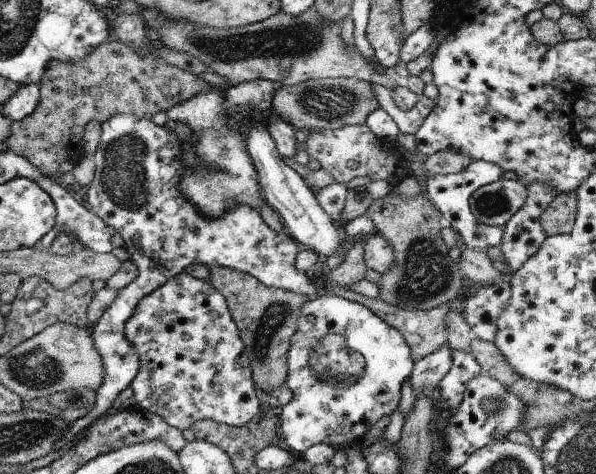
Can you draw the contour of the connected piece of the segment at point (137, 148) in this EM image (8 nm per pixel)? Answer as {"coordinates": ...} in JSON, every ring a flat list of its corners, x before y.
{"coordinates":[[114,113,102,121,100,124,100,137,96,151,93,153,94,175,92,183,88,186,86,192,86,203,90,205,90,211,94,215,98,215,104,225,112,227,114,233,119,233,123,239,123,248,127,251,126,259,136,265,138,275,134,277,131,283,121,289,117,289,114,301,104,309,104,313,95,324,89,327,92,343,98,355,100,355,100,363,102,363,102,383,95,391,94,404,80,419,68,423,68,427,62,431,62,439,58,439,52,445,52,451,58,451,64,445,71,442,73,437,87,428,94,419,109,412,114,399,120,395,121,391,126,389,134,379,140,361,138,355,132,351,132,345,124,339,124,323,131,317,136,303,144,297,152,293,156,287,160,287,166,279,182,273,191,263,202,263,206,265,216,265,225,268,232,268,240,271,240,273,248,273,254,279,257,279,266,287,280,288,306,295,306,297,315,298,317,295,317,285,319,280,310,279,306,273,296,271,294,267,294,258,298,253,299,245,295,239,283,229,275,232,268,228,264,221,260,218,258,211,250,209,246,203,240,203,238,207,232,207,230,211,226,211,222,217,204,217,200,215,200,211,188,201,184,199,184,195,180,193,180,177,184,173,186,161,183,160,182,146,184,143,179,140,176,133,169,131,166,127,154,124,152,121,136,115,126,113]]}

